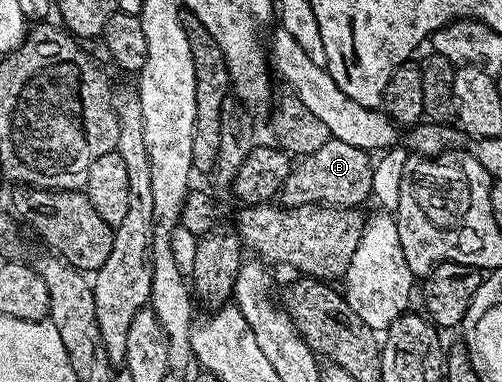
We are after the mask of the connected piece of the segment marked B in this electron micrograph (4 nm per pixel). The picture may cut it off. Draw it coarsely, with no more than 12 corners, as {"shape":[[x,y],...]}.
{"shape":[[333,137],[301,157],[280,191],[283,207],[363,205],[369,151]]}

